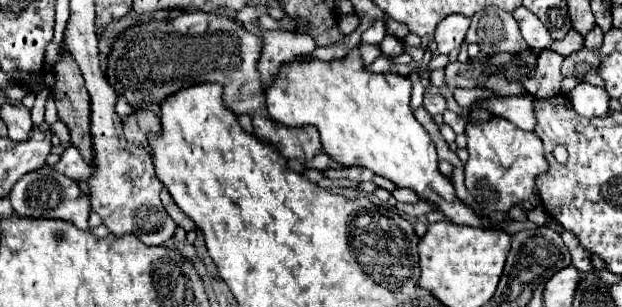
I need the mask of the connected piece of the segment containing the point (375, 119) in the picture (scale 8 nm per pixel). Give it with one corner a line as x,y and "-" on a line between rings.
355,47
341,61
323,63
303,57
283,63
277,81
267,89
267,111
275,123
287,127
315,127
321,137
323,153
327,153
335,163
343,167
359,165
371,169
375,175
393,181
395,187
415,191
419,199
429,201
451,223
501,229
511,235
517,231
536,229
529,220
503,221
503,225
495,225
491,219
459,201
451,179
439,171
439,159
431,137
413,117
409,107
411,91
413,83
409,75
375,75
365,71
360,50

